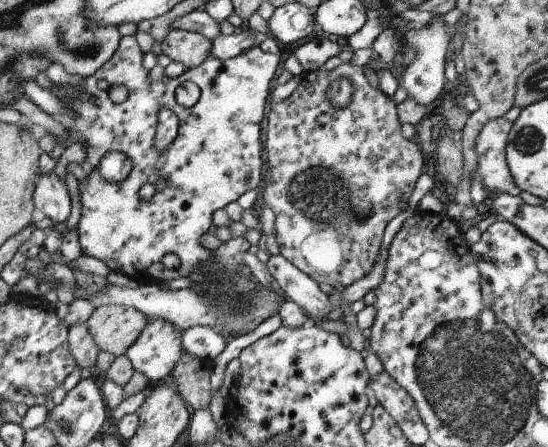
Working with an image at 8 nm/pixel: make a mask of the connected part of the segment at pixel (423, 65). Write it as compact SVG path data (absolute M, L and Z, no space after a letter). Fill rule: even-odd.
M441 16L439 18L435 17L430 26L404 35L406 45L413 45L418 50L418 53L414 62L406 66L396 79L399 85L406 89L408 96L415 99L417 103L420 102L425 106L430 105L438 95L450 87L447 79L444 77L446 49L450 40L448 33L446 33L446 25L442 21Z

